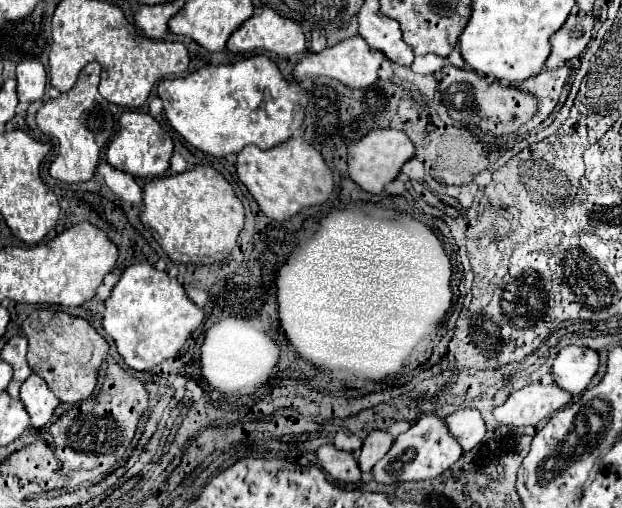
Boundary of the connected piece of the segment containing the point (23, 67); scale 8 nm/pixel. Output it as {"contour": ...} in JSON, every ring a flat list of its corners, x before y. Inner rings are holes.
{"contour":[[36,60,20,62,16,68,16,80,18,80,16,92,18,92,20,102,42,100,42,96,46,92,48,74,40,62,36,62]]}

